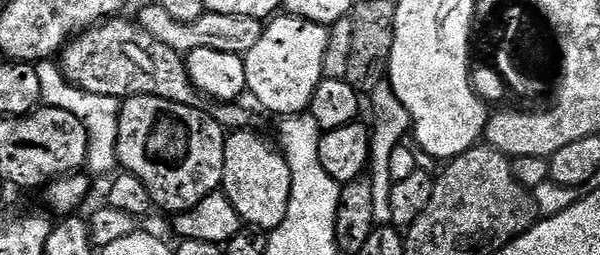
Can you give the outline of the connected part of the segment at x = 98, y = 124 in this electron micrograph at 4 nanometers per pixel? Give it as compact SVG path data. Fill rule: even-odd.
M41 60L36 64L41 101L47 107L66 109L82 122L87 130L87 169L96 174L106 174L117 169L117 122L120 117L121 99L117 96L90 94L73 87L65 79L60 66L52 60Z

